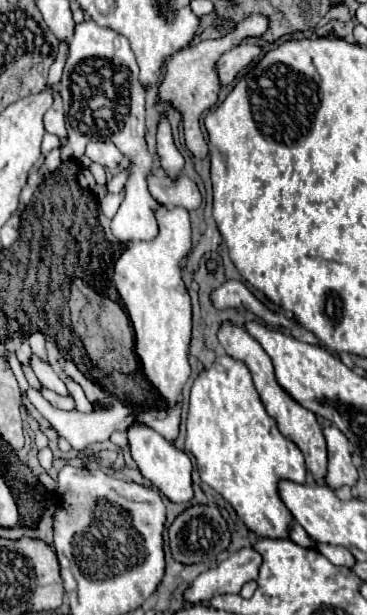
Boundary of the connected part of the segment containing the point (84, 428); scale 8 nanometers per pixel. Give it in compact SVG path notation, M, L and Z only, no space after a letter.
M29 390L27 392L27 398L29 402L51 422L51 426L59 432L59 436L63 436L75 452L83 452L89 444L95 444L95 442L103 442L103 440L109 440L109 436L115 432L115 430L127 430L133 422L133 416L143 412L143 408L137 408L137 406L127 406L123 402L115 402L109 410L99 410L99 412L89 412L89 414L83 414L83 412L63 412L55 406L51 406L37 390Z

